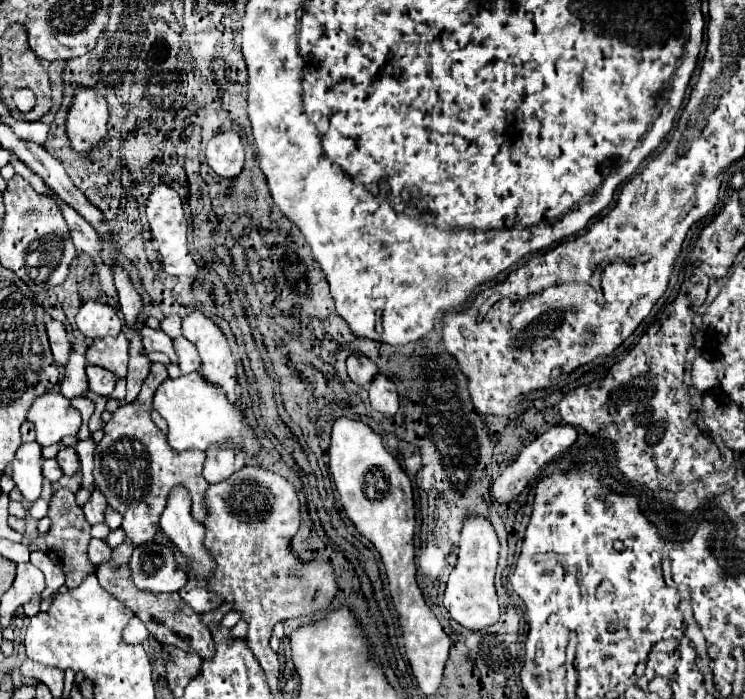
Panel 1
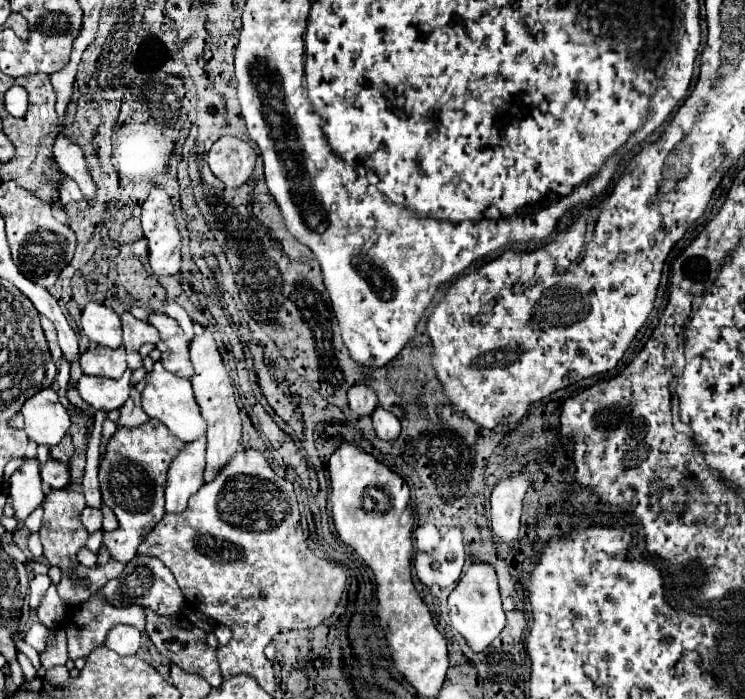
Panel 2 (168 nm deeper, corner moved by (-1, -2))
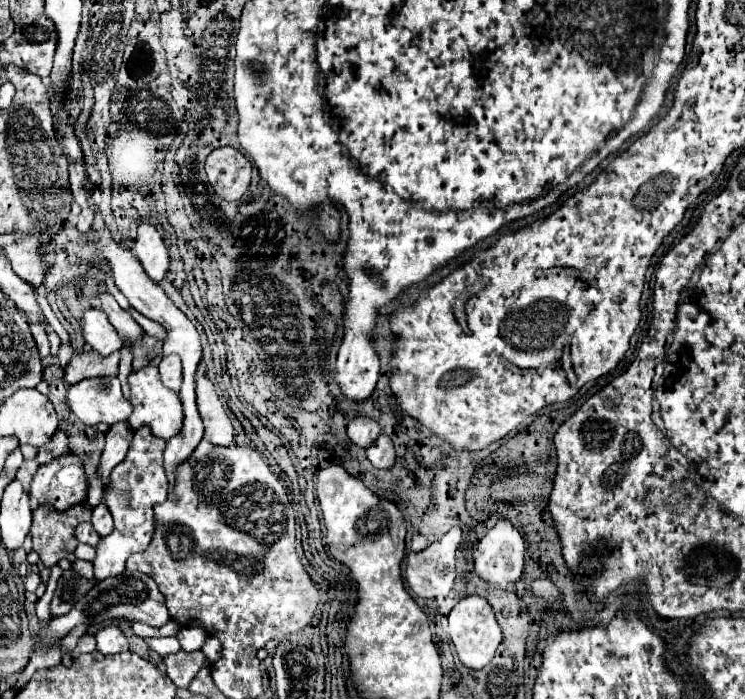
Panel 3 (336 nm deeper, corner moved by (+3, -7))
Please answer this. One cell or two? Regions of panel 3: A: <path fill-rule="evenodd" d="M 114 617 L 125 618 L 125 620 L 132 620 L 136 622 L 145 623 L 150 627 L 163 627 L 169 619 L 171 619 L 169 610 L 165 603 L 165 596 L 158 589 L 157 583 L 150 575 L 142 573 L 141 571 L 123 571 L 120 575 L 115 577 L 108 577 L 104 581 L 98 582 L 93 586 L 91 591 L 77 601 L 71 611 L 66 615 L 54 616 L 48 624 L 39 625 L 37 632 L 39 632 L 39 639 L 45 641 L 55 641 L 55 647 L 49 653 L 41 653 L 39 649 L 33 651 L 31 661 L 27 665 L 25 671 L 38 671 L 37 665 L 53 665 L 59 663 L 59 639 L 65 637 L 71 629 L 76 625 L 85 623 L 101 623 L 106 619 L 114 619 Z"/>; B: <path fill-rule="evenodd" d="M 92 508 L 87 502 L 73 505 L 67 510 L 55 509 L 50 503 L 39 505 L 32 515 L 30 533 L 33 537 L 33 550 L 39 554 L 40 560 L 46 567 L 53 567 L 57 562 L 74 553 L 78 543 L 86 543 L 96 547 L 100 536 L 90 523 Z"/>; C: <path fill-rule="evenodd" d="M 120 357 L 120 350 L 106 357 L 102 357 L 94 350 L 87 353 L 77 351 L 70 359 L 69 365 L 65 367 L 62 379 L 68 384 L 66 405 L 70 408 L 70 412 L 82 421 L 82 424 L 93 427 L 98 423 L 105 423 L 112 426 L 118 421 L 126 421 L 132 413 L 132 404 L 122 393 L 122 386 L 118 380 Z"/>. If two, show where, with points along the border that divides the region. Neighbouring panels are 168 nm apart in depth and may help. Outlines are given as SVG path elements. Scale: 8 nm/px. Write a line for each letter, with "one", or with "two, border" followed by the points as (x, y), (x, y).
A: one
B: two, border (89, 521), (82, 521), (74, 528), (74, 535), (80, 541)
C: two, border (117, 376), (83, 378), (68, 386)

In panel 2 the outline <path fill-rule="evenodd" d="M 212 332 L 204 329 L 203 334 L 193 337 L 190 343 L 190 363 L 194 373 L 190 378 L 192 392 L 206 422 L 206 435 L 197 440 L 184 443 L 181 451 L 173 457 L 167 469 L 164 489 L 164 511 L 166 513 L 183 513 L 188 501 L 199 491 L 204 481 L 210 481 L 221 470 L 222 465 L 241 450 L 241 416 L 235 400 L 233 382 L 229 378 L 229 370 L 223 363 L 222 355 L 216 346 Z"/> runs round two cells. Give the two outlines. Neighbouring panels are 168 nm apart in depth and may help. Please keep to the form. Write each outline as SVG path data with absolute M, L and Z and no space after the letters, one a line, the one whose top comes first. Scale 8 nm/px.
M204 329L203 334L193 337L190 343L190 363L194 373L190 378L192 392L206 422L206 467L204 481L210 481L221 470L222 465L241 450L241 416L235 400L233 382L229 370L223 363L222 355L216 346L212 332Z
M206 435L184 443L167 469L164 489L164 511L183 513L188 501L204 484Z

